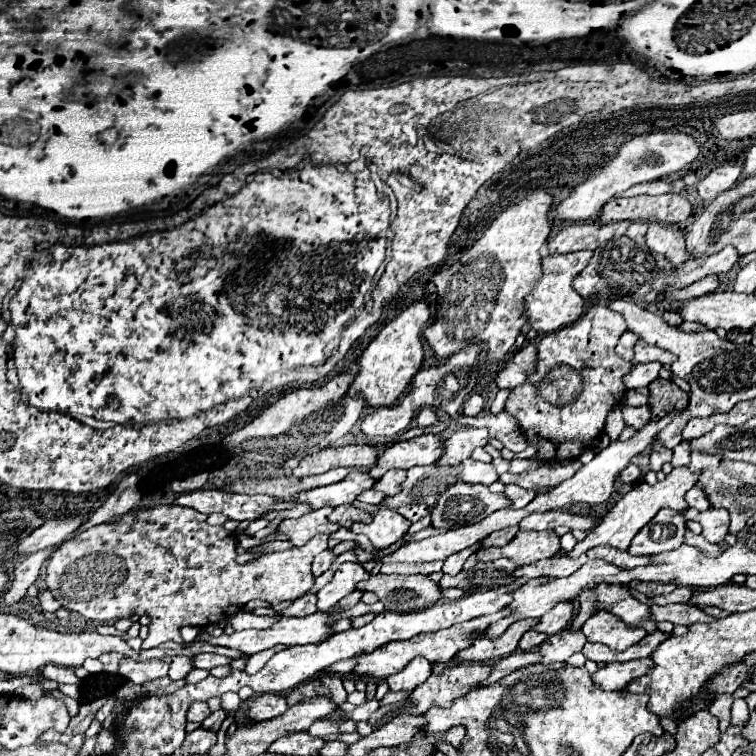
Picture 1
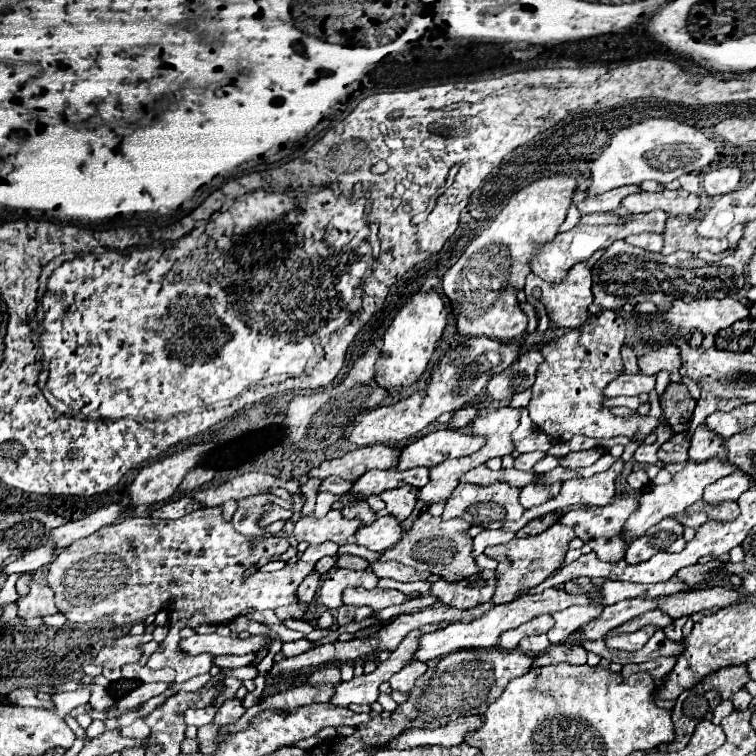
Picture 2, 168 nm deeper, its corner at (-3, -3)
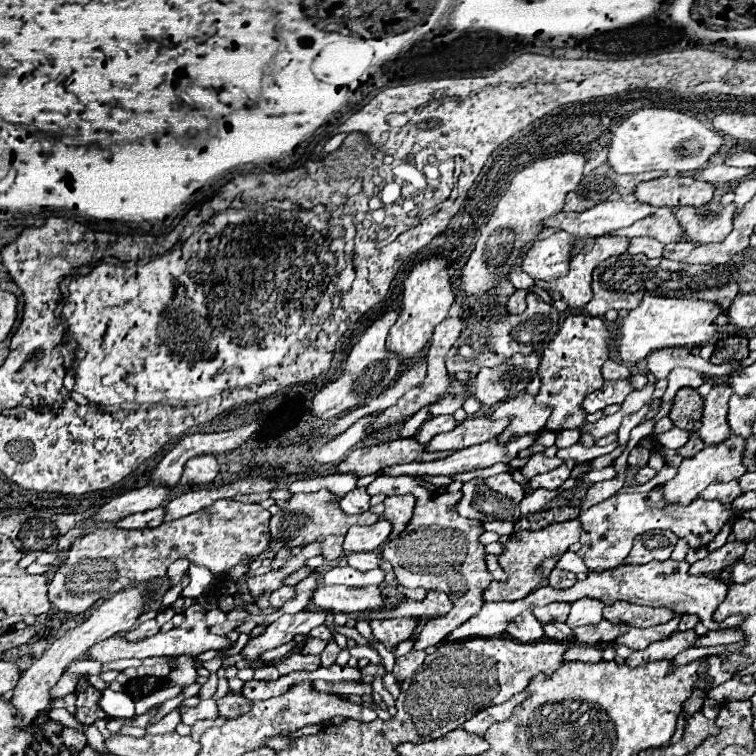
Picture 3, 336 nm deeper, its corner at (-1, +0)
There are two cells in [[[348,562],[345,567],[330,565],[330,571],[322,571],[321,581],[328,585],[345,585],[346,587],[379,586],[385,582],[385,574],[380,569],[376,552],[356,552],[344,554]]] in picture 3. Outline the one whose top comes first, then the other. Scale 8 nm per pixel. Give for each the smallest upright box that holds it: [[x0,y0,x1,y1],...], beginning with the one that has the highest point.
[[344,552,380,571],[321,564,385,587]]

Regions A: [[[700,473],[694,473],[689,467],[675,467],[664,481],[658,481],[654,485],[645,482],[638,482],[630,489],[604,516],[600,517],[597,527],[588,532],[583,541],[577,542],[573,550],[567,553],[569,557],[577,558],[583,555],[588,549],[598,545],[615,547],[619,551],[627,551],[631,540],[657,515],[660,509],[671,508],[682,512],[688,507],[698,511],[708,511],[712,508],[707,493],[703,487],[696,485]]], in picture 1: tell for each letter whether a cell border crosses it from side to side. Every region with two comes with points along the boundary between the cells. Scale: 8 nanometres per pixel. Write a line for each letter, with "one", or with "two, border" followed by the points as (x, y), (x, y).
A: two, border (696, 485), (683, 496), (688, 506)

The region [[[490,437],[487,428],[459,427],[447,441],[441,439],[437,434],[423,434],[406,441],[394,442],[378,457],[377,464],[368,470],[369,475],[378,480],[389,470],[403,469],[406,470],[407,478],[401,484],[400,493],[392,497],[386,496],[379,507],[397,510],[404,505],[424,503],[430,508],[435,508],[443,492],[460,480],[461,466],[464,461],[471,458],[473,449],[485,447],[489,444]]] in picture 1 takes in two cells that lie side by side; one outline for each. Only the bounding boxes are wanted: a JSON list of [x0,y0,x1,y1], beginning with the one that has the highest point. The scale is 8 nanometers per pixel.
[[379,427,490,510],[368,434,444,480]]

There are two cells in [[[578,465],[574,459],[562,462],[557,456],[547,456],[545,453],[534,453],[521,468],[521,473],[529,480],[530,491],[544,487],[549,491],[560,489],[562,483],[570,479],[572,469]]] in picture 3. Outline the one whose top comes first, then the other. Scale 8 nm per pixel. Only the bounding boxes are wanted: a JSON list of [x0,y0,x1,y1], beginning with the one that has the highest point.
[[521,453,562,480],[529,459,578,491]]

